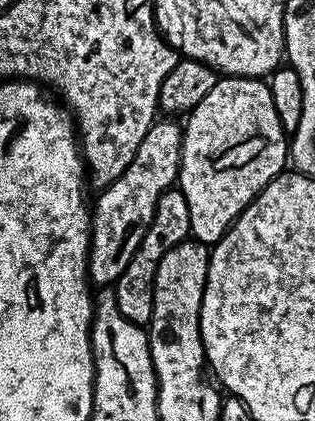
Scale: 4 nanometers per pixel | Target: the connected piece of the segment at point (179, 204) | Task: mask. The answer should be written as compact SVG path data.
M173 186L163 192L158 198L157 208L154 210L153 221L142 238L141 245L134 251L134 256L126 265L114 285L117 294L118 310L130 322L146 326L152 320L154 302L152 301L152 287L158 274L158 262L166 258L174 246L178 246L190 236L190 206L186 206L186 198L180 193L179 187Z

